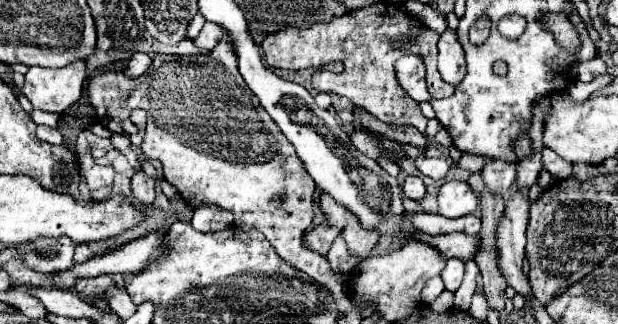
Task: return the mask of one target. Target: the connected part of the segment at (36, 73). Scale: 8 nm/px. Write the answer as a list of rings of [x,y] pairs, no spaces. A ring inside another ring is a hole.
[[[80,60],[68,68],[28,68],[22,94],[34,108],[44,112],[64,112],[82,94],[86,64]]]

